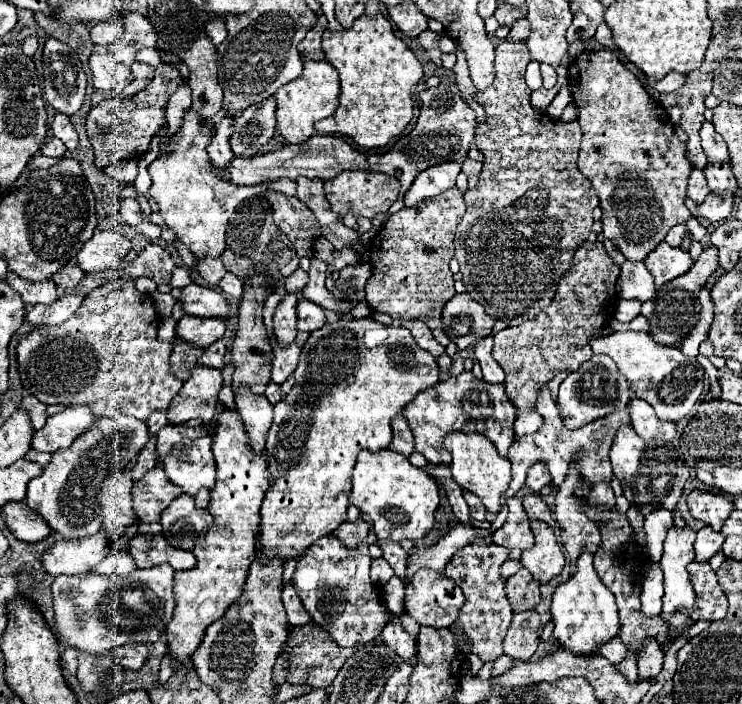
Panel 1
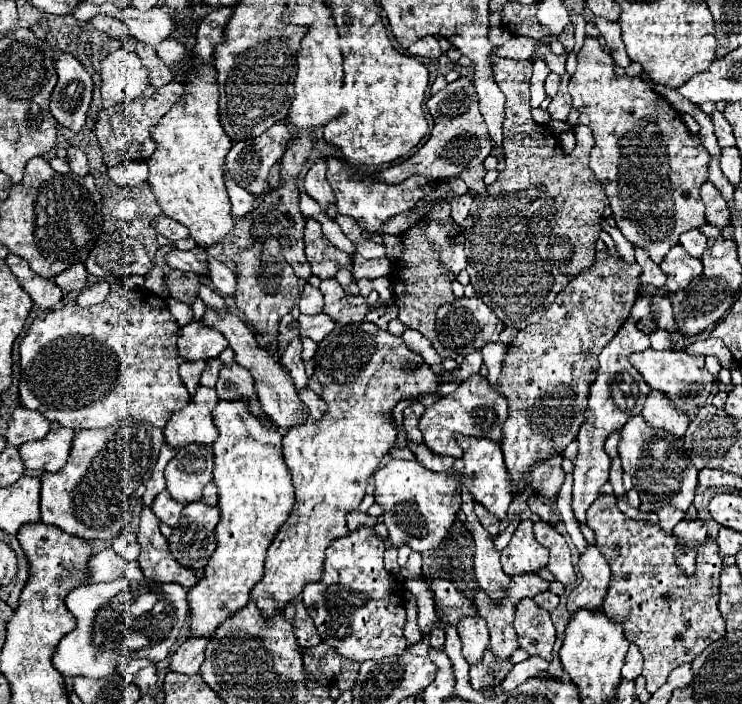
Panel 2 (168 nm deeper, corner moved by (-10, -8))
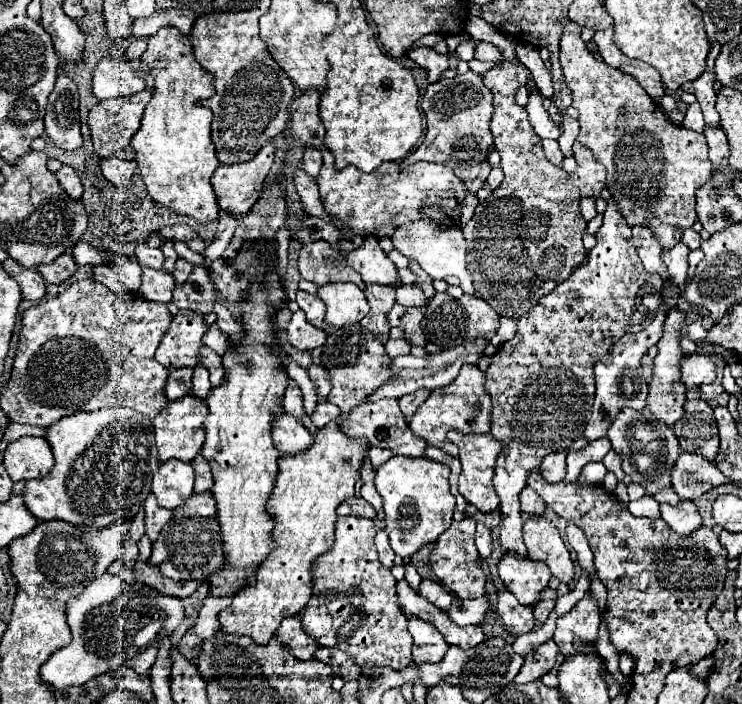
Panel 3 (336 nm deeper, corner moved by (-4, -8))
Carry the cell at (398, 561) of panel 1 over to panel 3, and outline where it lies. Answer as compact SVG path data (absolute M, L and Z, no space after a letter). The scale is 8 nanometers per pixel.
M412 616L408 620L408 630L414 638L412 644L412 660L416 664L424 662L440 662L448 650L448 642L442 638L442 634L426 620Z

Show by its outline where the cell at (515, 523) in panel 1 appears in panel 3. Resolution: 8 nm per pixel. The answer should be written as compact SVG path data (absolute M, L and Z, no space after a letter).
M510 552L500 558L498 574L504 586L520 600L520 604L530 606L538 602L540 590L548 586L548 580L552 576L542 560L532 560L528 556L512 556Z

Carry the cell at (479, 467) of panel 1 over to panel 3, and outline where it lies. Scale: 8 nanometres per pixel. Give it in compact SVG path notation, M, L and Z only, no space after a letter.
M450 432L448 438L458 446L460 450L460 462L462 462L462 472L460 472L460 494L468 500L468 504L474 504L480 512L492 512L496 510L498 496L492 486L492 476L494 476L494 466L496 466L496 456L502 450L502 444L492 436L492 434L460 434L460 432Z

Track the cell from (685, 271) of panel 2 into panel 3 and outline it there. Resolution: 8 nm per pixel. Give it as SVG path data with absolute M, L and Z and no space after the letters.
M682 242L676 244L672 250L662 252L662 260L668 266L670 282L680 288L686 286L686 280L688 280L688 254L690 250Z

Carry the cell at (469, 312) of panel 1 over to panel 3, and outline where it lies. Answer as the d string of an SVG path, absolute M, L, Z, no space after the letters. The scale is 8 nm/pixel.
M436 294L434 300L426 306L424 314L424 336L428 336L428 342L436 344L438 348L452 348L462 344L464 340L484 338L490 340L500 326L500 316L478 296L464 294L462 298L452 298L448 294Z

